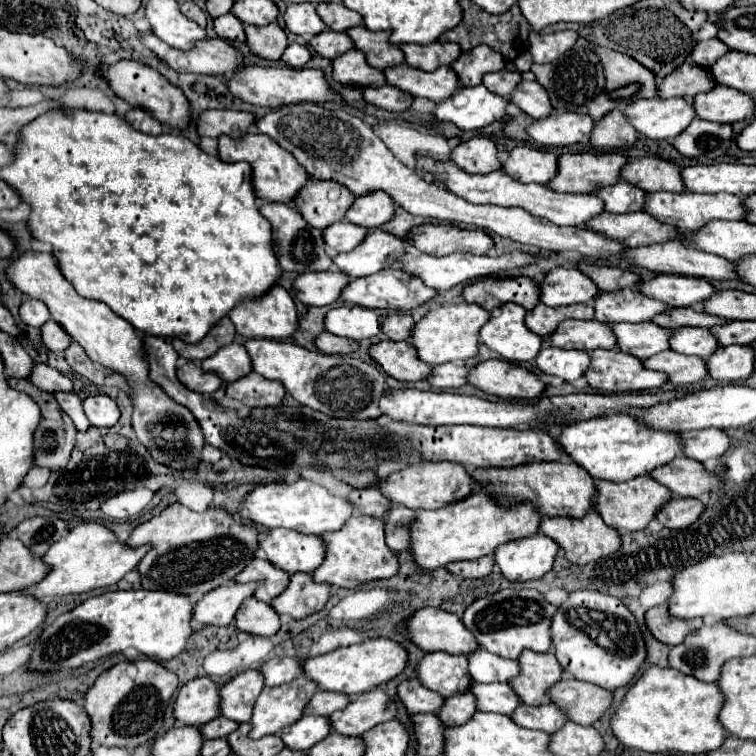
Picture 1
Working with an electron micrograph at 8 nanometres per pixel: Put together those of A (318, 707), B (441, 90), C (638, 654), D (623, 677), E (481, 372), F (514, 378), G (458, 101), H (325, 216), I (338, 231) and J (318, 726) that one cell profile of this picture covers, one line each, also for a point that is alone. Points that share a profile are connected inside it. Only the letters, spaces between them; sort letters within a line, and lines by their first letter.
A
B
C D
E F
G
H
I
J

